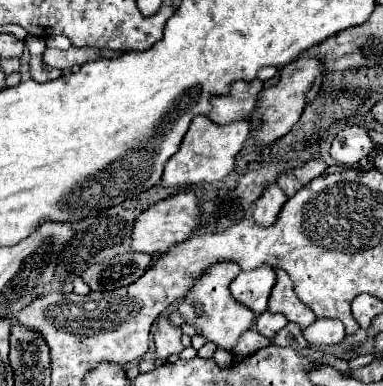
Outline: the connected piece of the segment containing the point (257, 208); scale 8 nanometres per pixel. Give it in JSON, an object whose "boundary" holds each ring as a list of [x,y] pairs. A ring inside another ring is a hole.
{"boundary":[[[271,183],[263,189],[263,195],[255,201],[251,217],[259,225],[273,225],[273,221],[277,219],[277,213],[281,211],[285,201],[287,201],[287,195],[283,193],[283,189],[277,183]]]}

